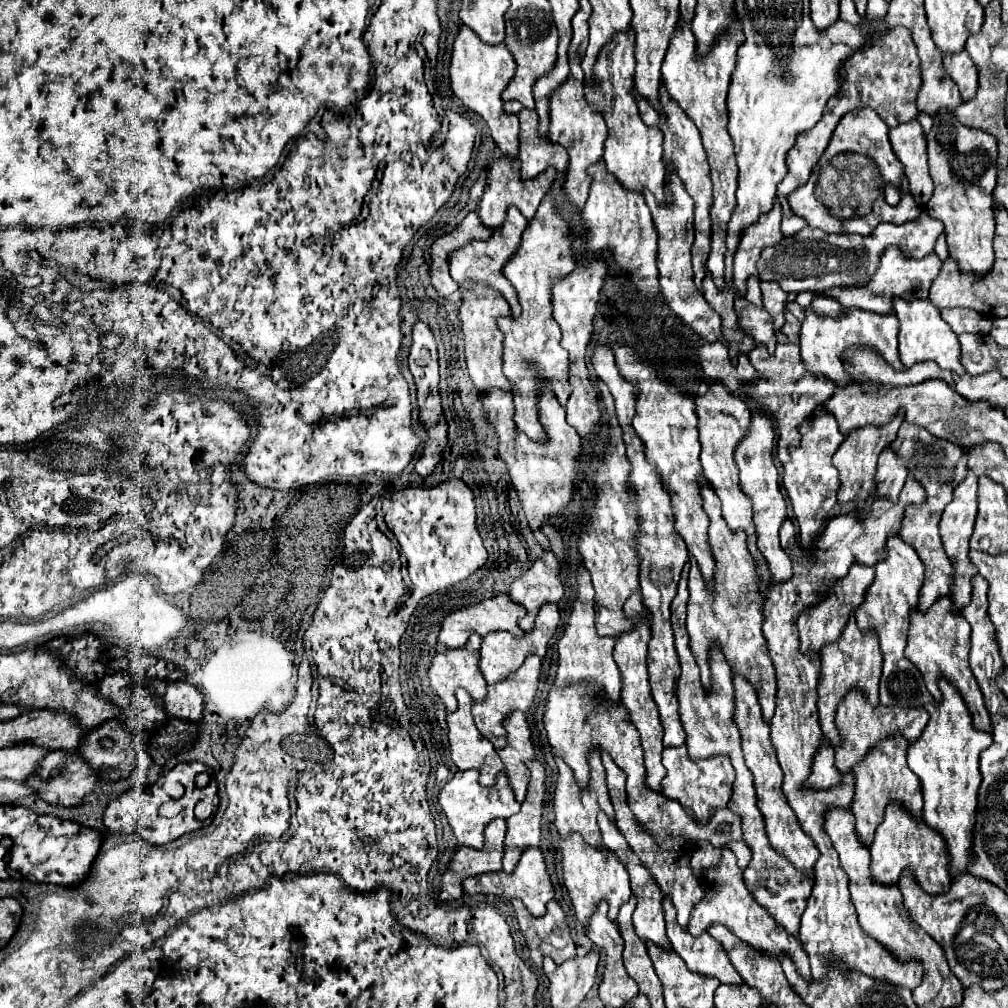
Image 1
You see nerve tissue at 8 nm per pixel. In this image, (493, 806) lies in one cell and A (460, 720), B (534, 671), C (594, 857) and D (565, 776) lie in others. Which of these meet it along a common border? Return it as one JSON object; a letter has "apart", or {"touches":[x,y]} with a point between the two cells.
{"A":{"touches":[478,776]},"B":"apart","C":"apart","D":"apart"}

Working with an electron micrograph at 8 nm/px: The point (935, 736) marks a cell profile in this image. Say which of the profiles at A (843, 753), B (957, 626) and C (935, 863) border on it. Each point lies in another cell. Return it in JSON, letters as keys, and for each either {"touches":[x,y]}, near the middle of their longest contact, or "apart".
{"A":{"touches":[924,727]},"B":{"touches":[961,699]},"C":{"touches":[945,845]}}

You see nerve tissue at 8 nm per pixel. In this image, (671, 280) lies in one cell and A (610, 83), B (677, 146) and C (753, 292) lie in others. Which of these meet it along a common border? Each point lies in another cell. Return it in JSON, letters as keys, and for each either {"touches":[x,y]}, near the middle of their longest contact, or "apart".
{"A":{"touches":[654,196]},"B":{"touches":[693,211]},"C":"apart"}

